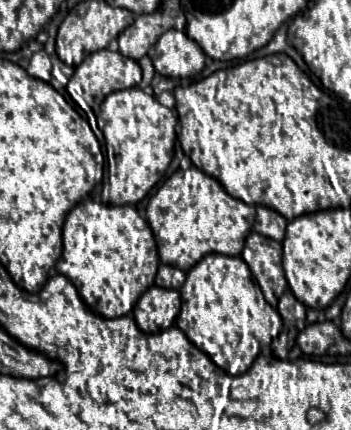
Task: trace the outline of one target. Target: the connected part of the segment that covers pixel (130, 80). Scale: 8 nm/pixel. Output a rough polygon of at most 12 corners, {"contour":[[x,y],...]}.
{"contour":[[98,50],[74,73],[66,91],[86,113],[102,146],[95,115],[116,90],[138,86],[138,62]]}

